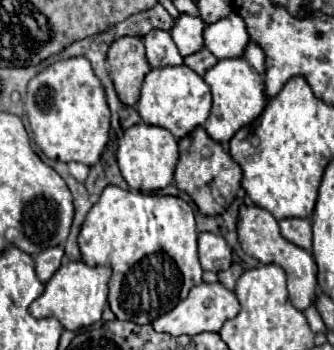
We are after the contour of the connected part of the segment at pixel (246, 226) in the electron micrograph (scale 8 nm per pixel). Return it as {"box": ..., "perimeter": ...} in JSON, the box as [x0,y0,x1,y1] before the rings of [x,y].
{"box":[238,206,318,310],"perimeter":[[[240,206],[240,220],[238,220],[238,238],[240,238],[240,244],[242,244],[242,250],[260,260],[262,264],[276,264],[280,266],[286,276],[288,276],[288,292],[290,292],[290,300],[294,304],[294,308],[298,310],[306,310],[308,306],[312,306],[316,302],[316,276],[318,276],[318,270],[316,270],[316,262],[312,258],[310,252],[298,248],[296,244],[288,242],[282,234],[280,234],[280,228],[278,228],[278,222],[276,218],[264,210],[264,208],[258,208],[258,206]]]}

